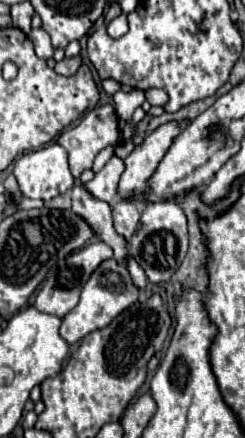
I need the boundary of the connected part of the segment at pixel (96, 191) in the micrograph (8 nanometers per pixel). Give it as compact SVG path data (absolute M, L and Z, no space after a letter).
M112 156L110 162L86 184L82 184L94 198L98 200L104 200L108 204L116 202L118 196L116 196L116 186L118 186L118 180L124 172L124 160L120 160L118 156Z

